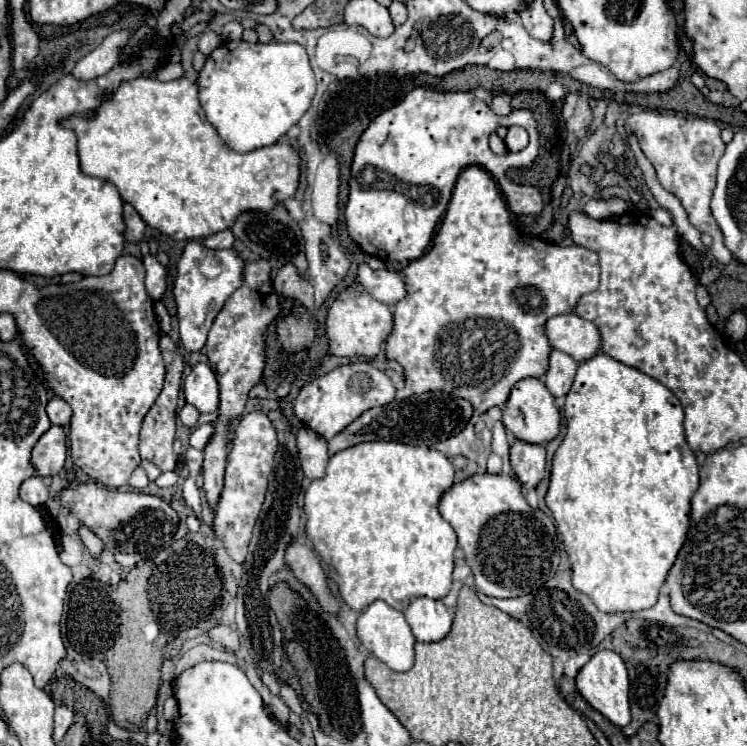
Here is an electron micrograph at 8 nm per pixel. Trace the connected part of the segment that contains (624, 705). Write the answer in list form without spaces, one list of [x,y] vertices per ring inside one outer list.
[[[601,650],[597,652],[585,666],[583,670],[577,674],[577,690],[581,692],[581,696],[597,710],[601,712],[605,718],[609,718],[615,726],[623,728],[631,722],[631,710],[629,710],[629,676],[627,676],[627,668],[623,664],[623,660],[619,658],[619,654],[611,652],[611,650]]]

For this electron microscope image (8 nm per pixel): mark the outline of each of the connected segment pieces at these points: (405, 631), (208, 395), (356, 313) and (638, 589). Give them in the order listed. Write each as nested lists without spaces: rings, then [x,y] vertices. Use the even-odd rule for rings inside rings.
[[[377,600],[371,606],[367,606],[359,620],[357,620],[357,638],[361,640],[361,644],[365,646],[365,650],[373,656],[377,656],[381,662],[385,662],[391,670],[397,672],[405,672],[413,666],[413,644],[415,638],[411,634],[409,624],[403,618],[403,612],[391,608],[387,602]]]
[[[205,362],[193,366],[183,382],[183,392],[187,404],[193,404],[201,414],[219,408],[219,382],[211,366]]]
[[[359,282],[347,286],[331,304],[327,314],[327,338],[329,354],[353,358],[353,356],[377,356],[381,352],[383,340],[393,330],[393,312],[387,304],[377,302]]]
[[[603,352],[577,368],[565,402],[567,434],[553,458],[545,502],[571,560],[575,590],[585,592],[601,612],[653,608],[669,568],[685,544],[691,498],[699,488],[699,464],[685,440],[683,418],[683,406],[669,388]]]

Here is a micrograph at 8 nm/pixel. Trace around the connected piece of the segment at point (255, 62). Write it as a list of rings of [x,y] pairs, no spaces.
[[[225,42],[199,72],[199,100],[209,124],[235,152],[271,146],[311,108],[315,76],[301,44]]]

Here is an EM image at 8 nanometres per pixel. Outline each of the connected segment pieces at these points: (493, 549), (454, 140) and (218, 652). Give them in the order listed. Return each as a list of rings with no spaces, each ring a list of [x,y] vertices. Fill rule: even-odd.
[[[473,474],[443,494],[439,512],[457,532],[459,548],[465,552],[475,584],[483,594],[493,598],[523,596],[545,586],[557,572],[559,540],[555,524],[525,502],[517,478]]]
[[[413,88],[399,104],[381,112],[369,128],[363,132],[353,158],[351,168],[351,188],[349,188],[349,202],[345,208],[345,220],[349,236],[363,248],[363,252],[377,256],[385,262],[413,262],[421,258],[427,246],[433,240],[435,226],[447,210],[453,184],[457,176],[467,166],[483,166],[503,190],[509,210],[515,216],[539,216],[543,212],[543,200],[537,188],[521,186],[511,182],[505,172],[509,168],[527,168],[533,164],[540,148],[539,134],[533,116],[527,110],[513,110],[509,116],[497,116],[483,100],[479,100],[473,92],[433,92],[427,88]],[[499,126],[521,126],[529,134],[529,146],[519,152],[509,152],[504,156],[495,156],[489,150],[487,138]]]
[[[199,644],[191,650],[187,650],[179,660],[177,660],[177,666],[175,666],[175,676],[179,676],[185,668],[201,662],[201,660],[221,660],[221,662],[229,662],[229,664],[237,664],[237,656],[233,652],[227,652],[227,650],[221,650],[221,648],[213,648],[213,646],[205,646],[205,644]]]

